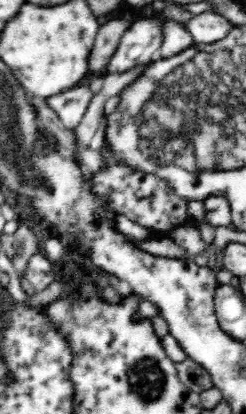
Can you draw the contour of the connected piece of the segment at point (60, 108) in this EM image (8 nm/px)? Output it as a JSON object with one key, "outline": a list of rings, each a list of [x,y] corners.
{"outline":[[[79,86],[79,88],[67,90],[67,92],[55,95],[45,101],[53,108],[58,118],[63,122],[63,126],[74,130],[85,118],[83,114],[87,114],[93,97],[94,95],[91,94],[91,90],[87,86]]]}

